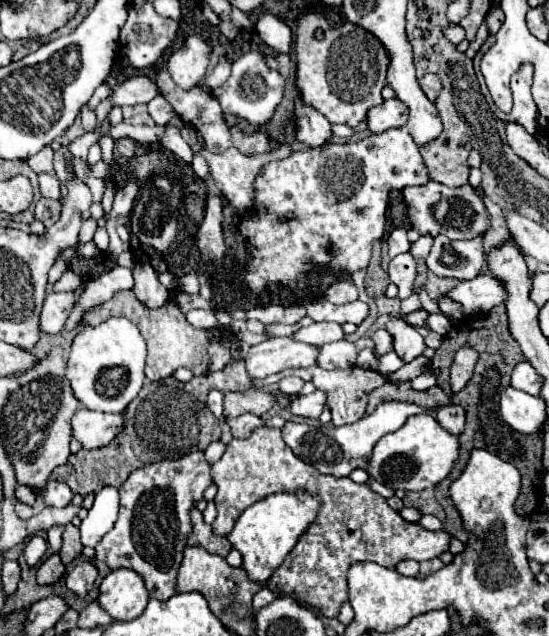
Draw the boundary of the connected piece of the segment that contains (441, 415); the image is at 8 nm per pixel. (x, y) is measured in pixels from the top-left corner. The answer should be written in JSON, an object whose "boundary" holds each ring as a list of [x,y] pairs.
{"boundary":[[[448,404],[448,406],[440,406],[436,410],[436,420],[438,424],[450,432],[450,434],[460,434],[460,430],[464,430],[464,422],[466,422],[466,414],[464,414],[464,408],[462,406],[454,406],[454,404]]]}

